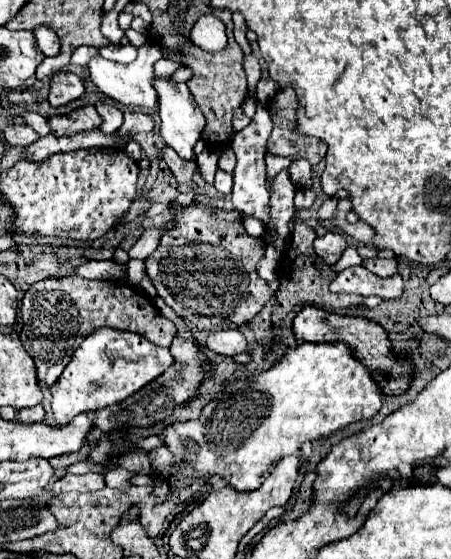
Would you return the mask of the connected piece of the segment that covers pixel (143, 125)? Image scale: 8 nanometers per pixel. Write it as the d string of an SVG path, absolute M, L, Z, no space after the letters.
M126 110L124 112L124 124L120 126L118 134L124 138L132 138L140 132L152 132L152 128L154 128L154 120L148 114Z

